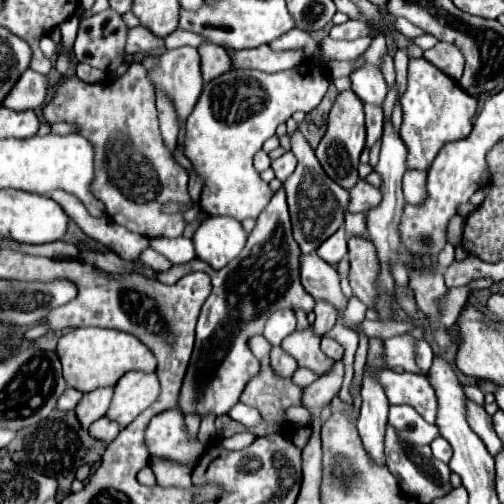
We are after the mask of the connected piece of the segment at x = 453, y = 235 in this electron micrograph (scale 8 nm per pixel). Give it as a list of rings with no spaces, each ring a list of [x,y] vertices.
[[[461,215],[451,221],[451,225],[449,225],[449,243],[459,243],[459,241],[461,241],[463,223],[465,223],[465,219],[463,219]]]

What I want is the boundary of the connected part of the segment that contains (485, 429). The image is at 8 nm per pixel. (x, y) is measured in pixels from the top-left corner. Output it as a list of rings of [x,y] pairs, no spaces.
[[[467,399],[467,421],[469,421],[471,429],[481,437],[481,441],[487,447],[487,451],[491,455],[497,455],[497,451],[501,449],[501,441],[499,441],[499,437],[497,437],[497,433],[493,429],[491,417],[485,411],[485,407],[483,405],[477,405],[471,399]]]

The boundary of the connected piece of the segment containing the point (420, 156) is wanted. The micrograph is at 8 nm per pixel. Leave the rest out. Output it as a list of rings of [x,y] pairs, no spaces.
[[[409,59],[407,89],[401,95],[403,123],[401,139],[409,149],[409,169],[429,169],[435,155],[445,143],[465,139],[471,133],[471,121],[477,111],[477,99],[461,91],[457,81],[449,79],[435,65],[421,59]]]

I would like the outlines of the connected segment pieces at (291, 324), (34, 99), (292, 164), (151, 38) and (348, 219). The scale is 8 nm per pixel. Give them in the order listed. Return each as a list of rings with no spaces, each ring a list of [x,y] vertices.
[[[279,309],[267,319],[263,335],[271,345],[279,345],[295,329],[295,323],[295,313],[291,309]]]
[[[27,69],[11,93],[5,97],[3,105],[13,109],[13,111],[27,111],[27,109],[37,109],[47,105],[47,93],[49,93],[49,81],[47,75],[41,75],[37,71]]]
[[[287,151],[287,153],[281,155],[279,159],[275,159],[275,161],[271,163],[271,167],[273,167],[273,171],[275,171],[275,177],[283,183],[283,181],[295,171],[297,159],[295,159],[295,155],[293,155],[291,151]]]
[[[133,27],[133,29],[129,29],[129,33],[127,33],[127,45],[125,45],[125,51],[129,53],[129,55],[133,55],[133,53],[149,53],[151,49],[155,49],[157,45],[161,45],[163,43],[163,39],[159,39],[159,37],[155,37],[149,29],[145,29],[145,27]]]
[[[345,213],[345,229],[349,229],[349,237],[367,237],[367,219],[365,213]]]

